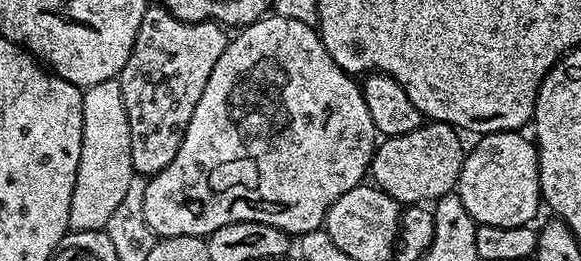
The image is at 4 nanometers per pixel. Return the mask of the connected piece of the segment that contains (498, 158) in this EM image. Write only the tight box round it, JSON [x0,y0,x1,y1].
[458,131,542,227]

